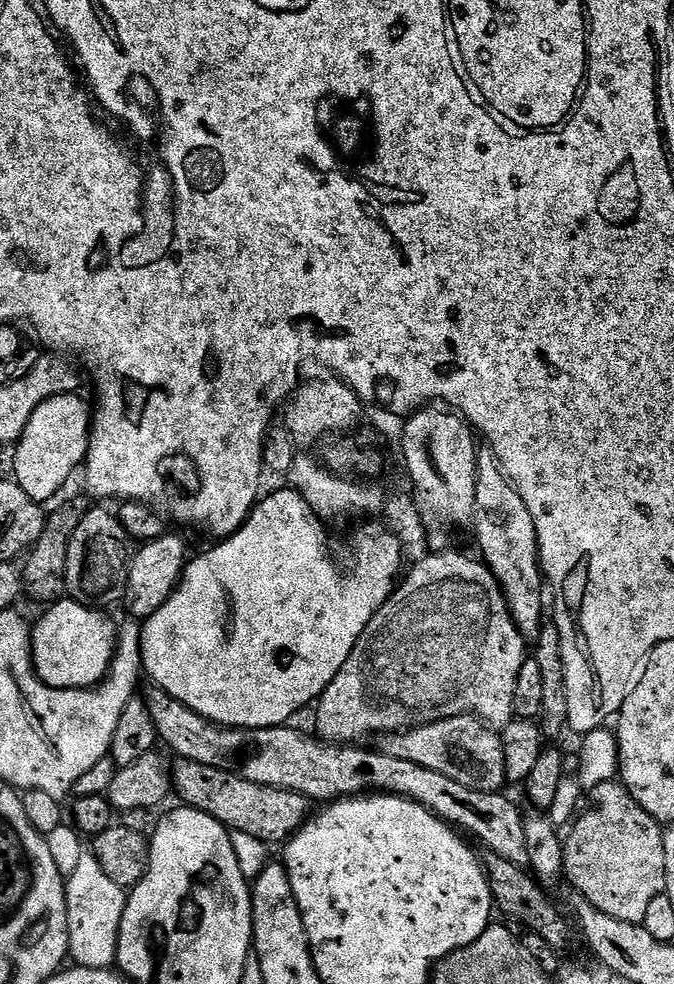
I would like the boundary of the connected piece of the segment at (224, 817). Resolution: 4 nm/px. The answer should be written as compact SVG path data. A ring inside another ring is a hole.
M181 759L175 763L171 765L170 775L175 795L180 795L179 803L210 814L232 832L250 834L269 846L283 845L310 819L307 796L274 786L258 786L258 782L246 782L238 772L218 770L218 766L202 766L202 762Z

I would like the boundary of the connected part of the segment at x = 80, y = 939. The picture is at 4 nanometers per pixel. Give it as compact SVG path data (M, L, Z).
M85 854L74 874L66 877L66 914L68 915L68 954L77 968L112 968L116 962L118 934L128 897L102 870L95 854Z

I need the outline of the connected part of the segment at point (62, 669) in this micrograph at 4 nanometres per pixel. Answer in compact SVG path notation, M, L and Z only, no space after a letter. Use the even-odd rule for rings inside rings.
M65 598L43 609L44 617L37 624L31 625L32 630L32 665L43 684L51 688L86 688L95 689L96 683L107 677L118 656L118 628L104 617L103 611L87 608L77 600Z

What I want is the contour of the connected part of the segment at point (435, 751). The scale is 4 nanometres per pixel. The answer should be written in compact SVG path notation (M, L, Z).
M455 716L433 724L417 725L401 733L391 733L383 740L385 741L380 744L380 748L388 756L415 762L426 770L438 770L438 774L446 774L446 778L454 778L454 782L462 782L462 786L470 786L470 790L500 792L503 784L509 783L508 759L504 753L503 735L491 724L479 720L477 716Z

